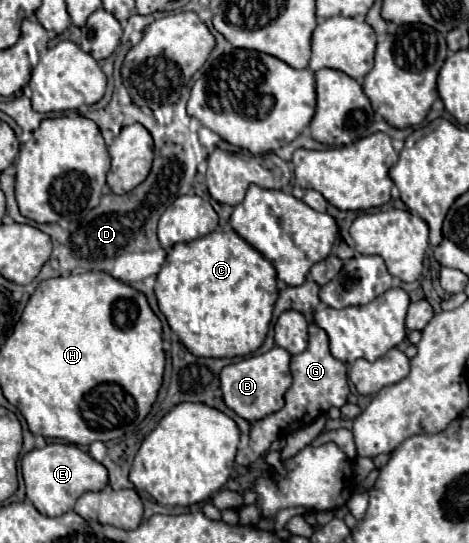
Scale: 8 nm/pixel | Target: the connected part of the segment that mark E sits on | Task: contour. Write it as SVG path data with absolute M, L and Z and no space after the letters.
M48 443L44 449L32 449L22 457L22 477L26 483L26 497L32 501L32 505L46 517L58 517L70 511L76 503L76 499L86 491L102 491L108 485L108 471L102 463L92 459L86 451L78 449L76 445L68 443Z

